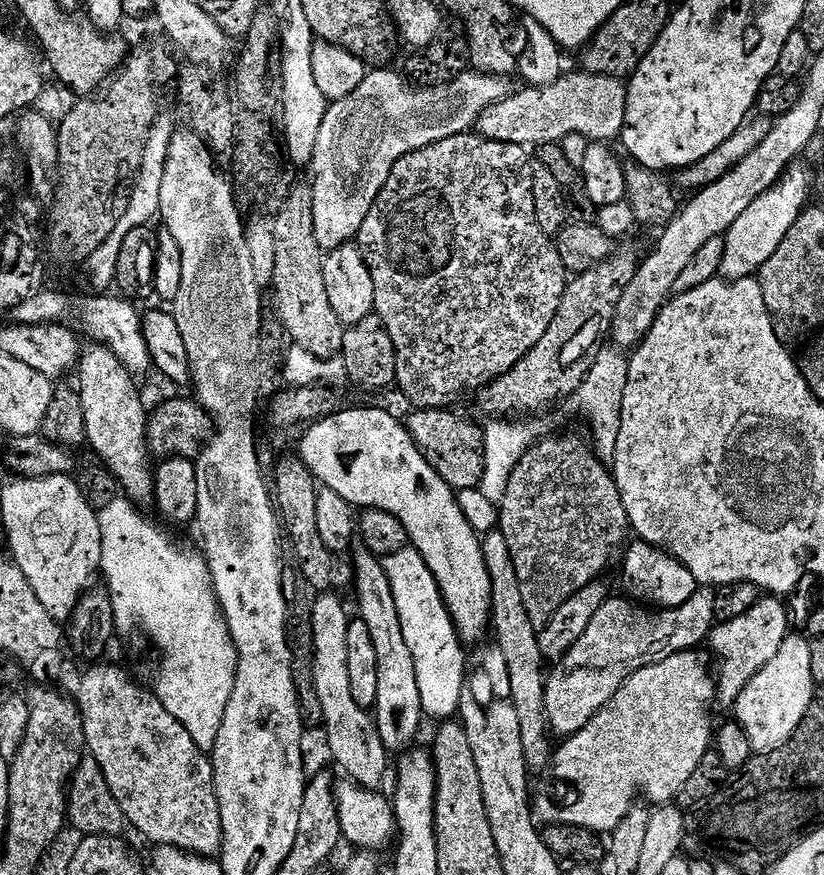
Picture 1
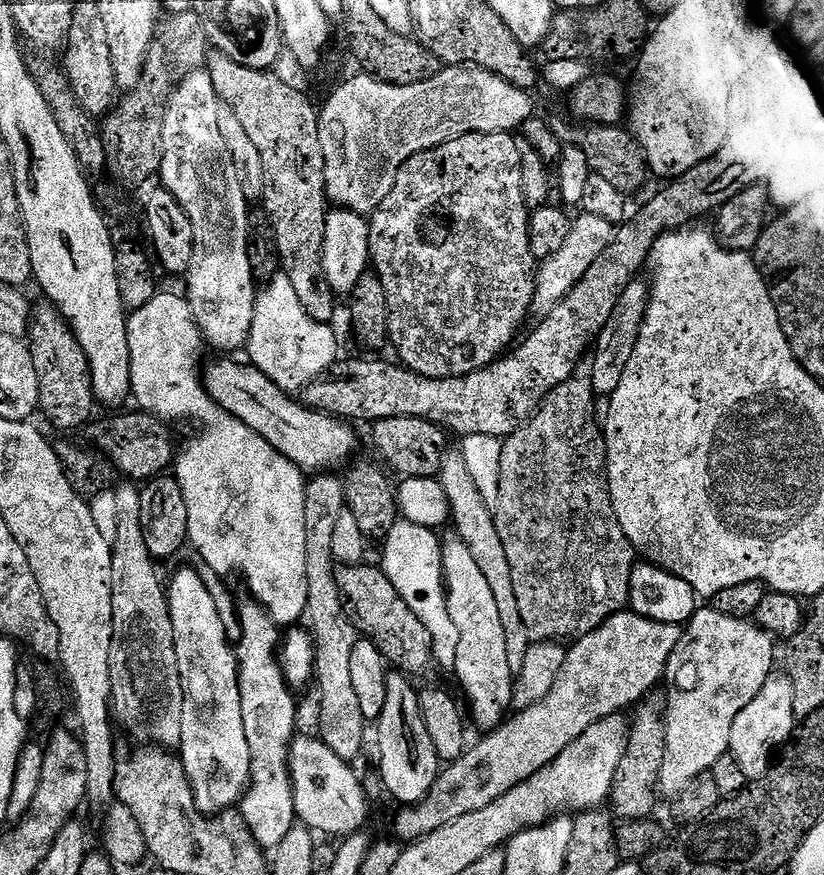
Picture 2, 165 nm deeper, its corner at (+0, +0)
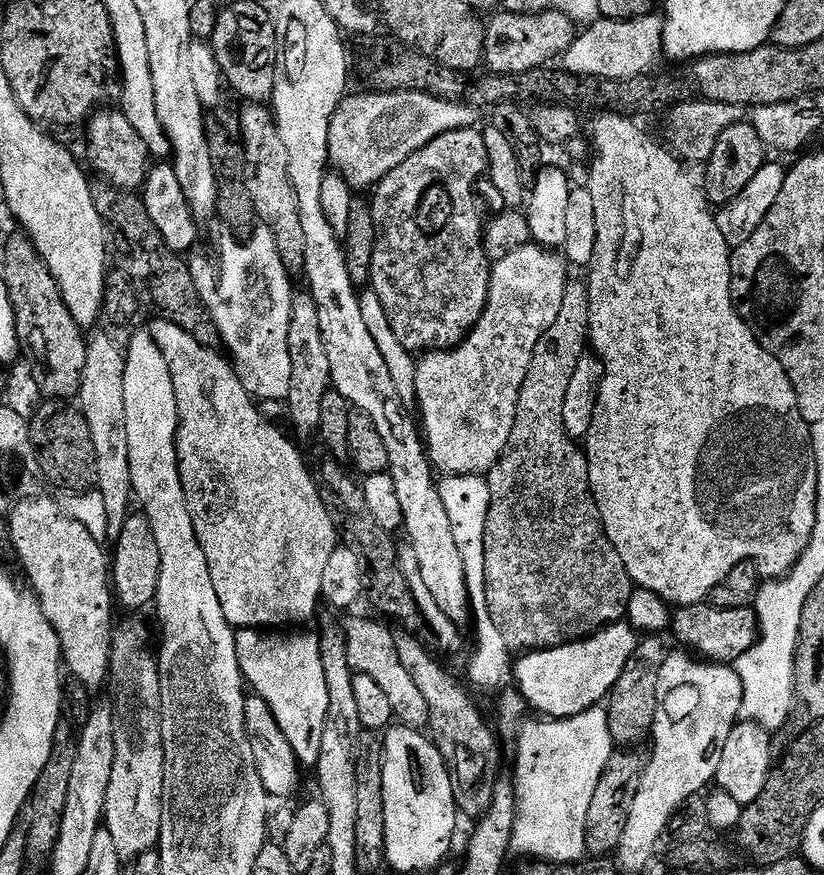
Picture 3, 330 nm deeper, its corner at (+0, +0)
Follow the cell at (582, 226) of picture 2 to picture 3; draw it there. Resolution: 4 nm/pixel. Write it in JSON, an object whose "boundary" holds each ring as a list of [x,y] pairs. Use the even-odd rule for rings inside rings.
{"boundary":[[[531,242],[527,246],[520,247],[508,254],[504,258],[497,259],[493,263],[491,288],[488,291],[488,304],[484,315],[479,322],[469,332],[467,338],[461,344],[457,344],[453,349],[435,349],[425,353],[417,363],[416,368],[416,394],[415,399],[420,406],[420,420],[428,449],[429,459],[433,465],[443,473],[449,475],[485,475],[497,464],[509,444],[510,434],[513,433],[514,420],[517,417],[518,398],[521,396],[521,386],[528,377],[529,368],[532,365],[533,354],[536,353],[538,342],[542,334],[554,324],[558,313],[562,308],[562,301],[565,297],[565,288],[570,283],[568,277],[567,259],[557,251],[541,248],[538,244]]]}

